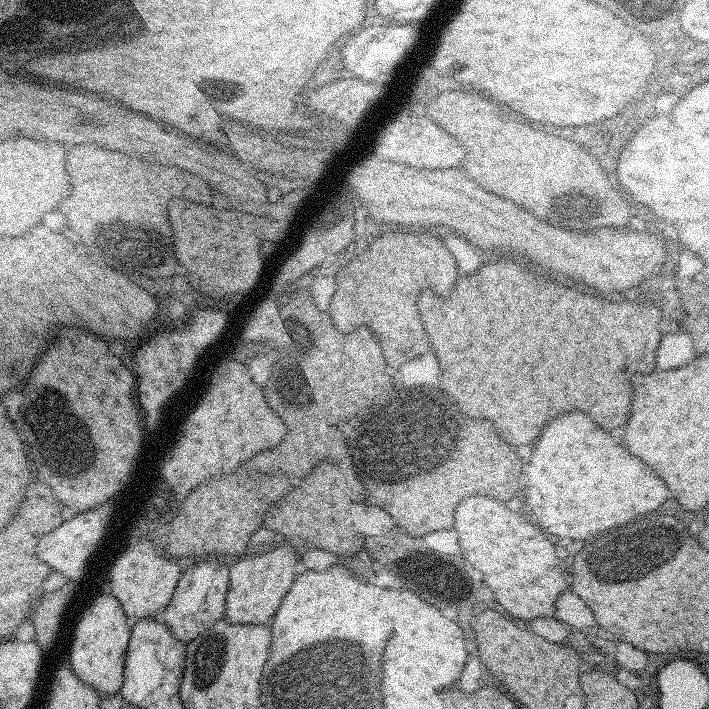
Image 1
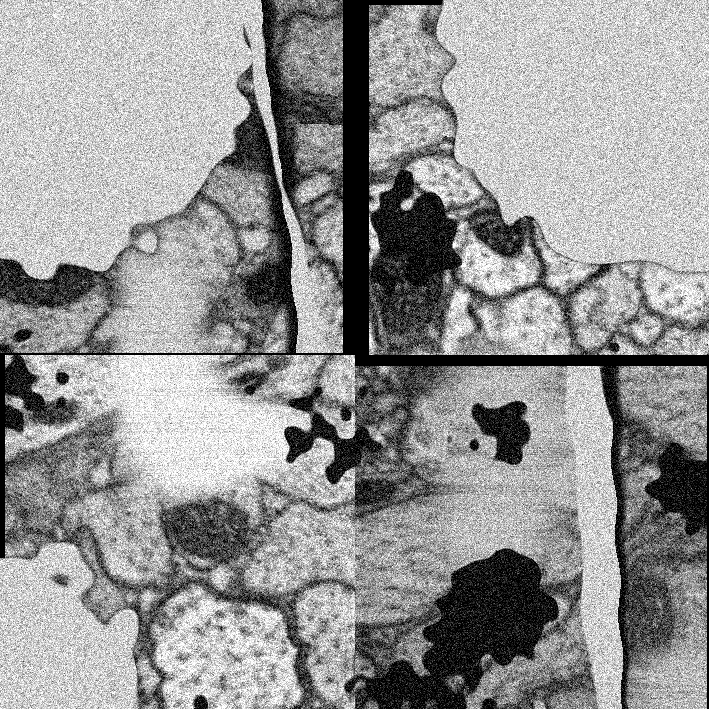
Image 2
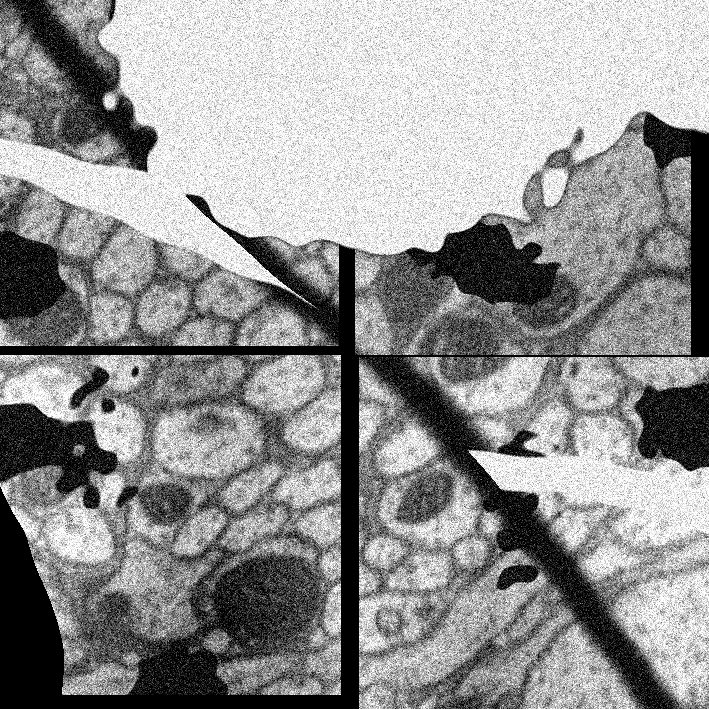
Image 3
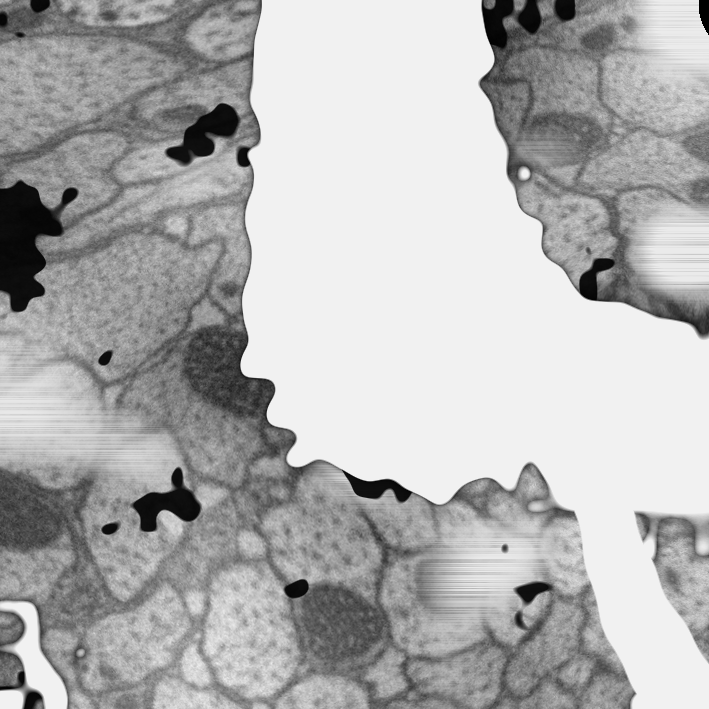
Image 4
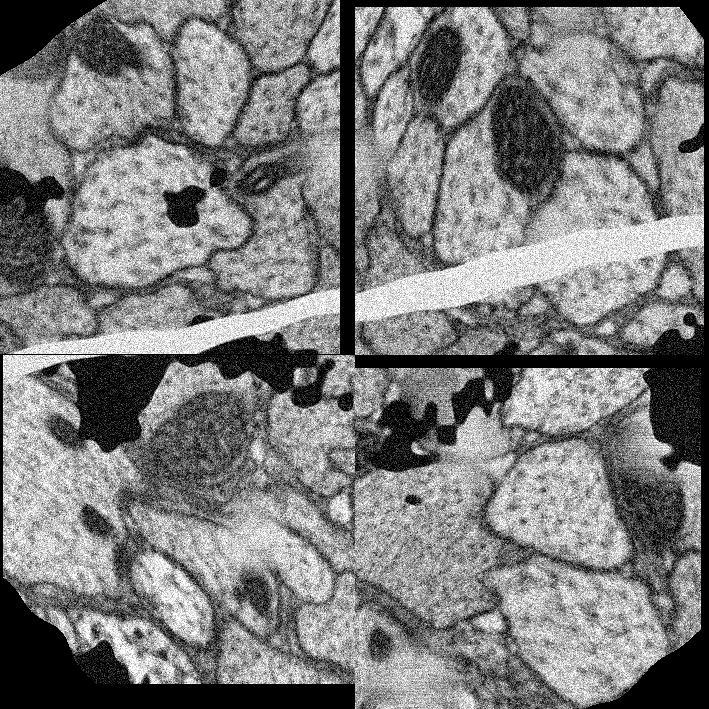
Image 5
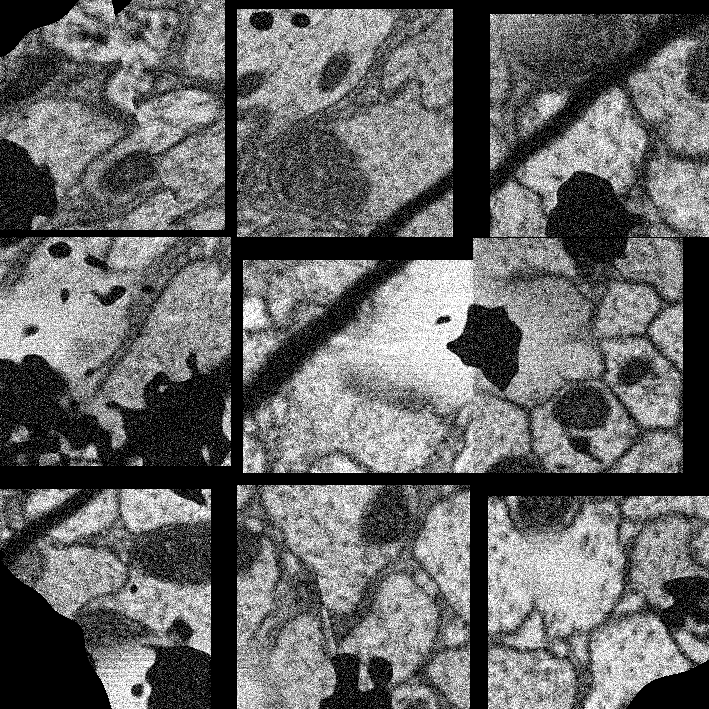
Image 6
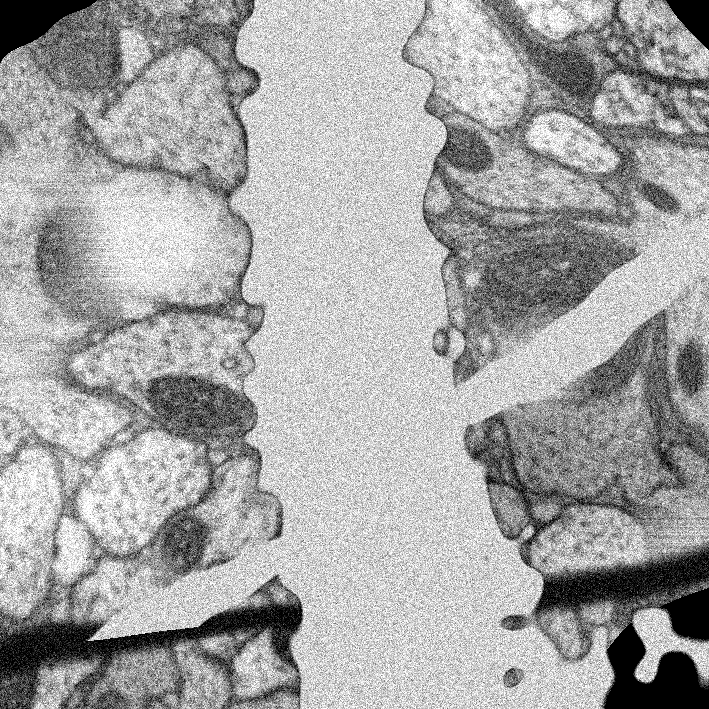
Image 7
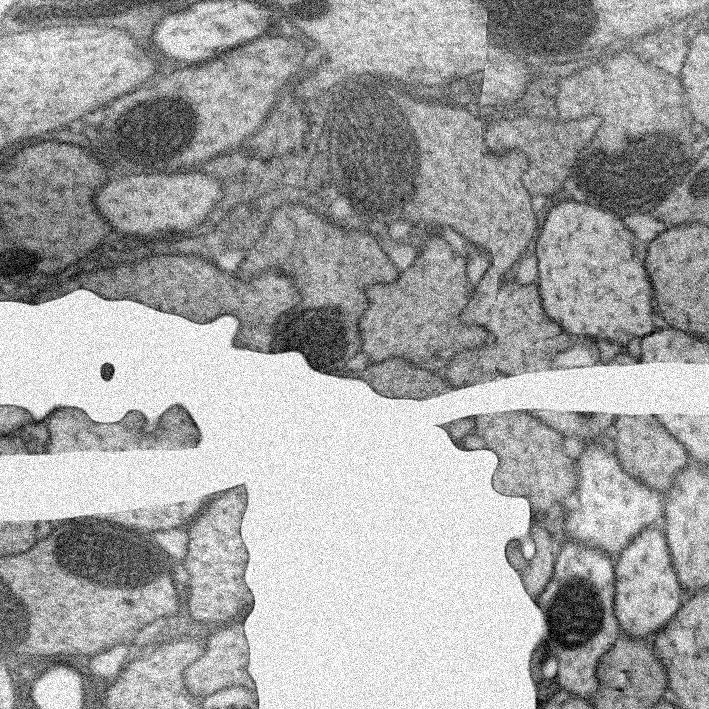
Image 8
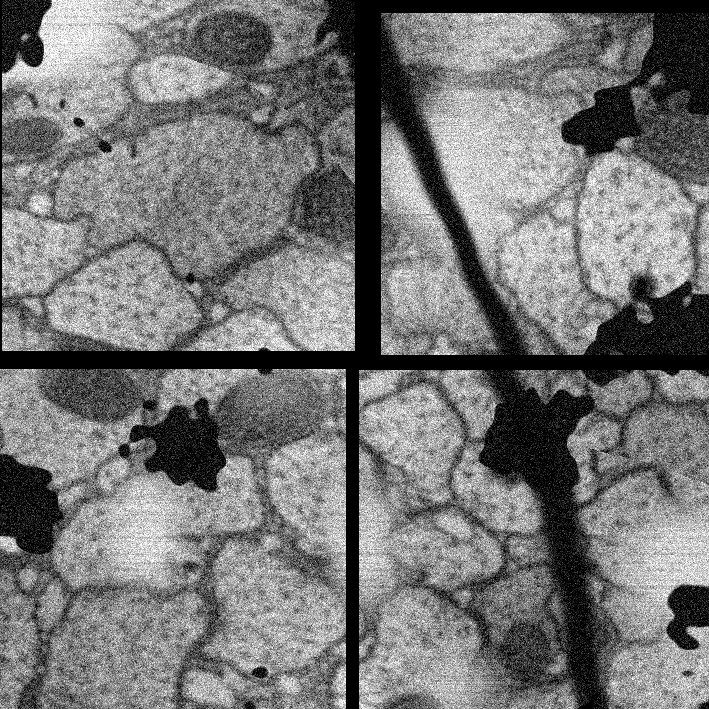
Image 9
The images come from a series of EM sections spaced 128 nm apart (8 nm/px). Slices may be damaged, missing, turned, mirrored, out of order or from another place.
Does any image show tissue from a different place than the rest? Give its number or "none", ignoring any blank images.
3

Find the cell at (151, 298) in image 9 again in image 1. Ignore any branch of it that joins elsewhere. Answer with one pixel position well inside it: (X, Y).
(581, 484)

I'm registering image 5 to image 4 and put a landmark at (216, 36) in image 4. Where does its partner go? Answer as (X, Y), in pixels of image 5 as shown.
(176, 595)

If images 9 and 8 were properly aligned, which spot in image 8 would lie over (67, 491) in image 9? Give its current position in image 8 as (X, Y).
(106, 650)

